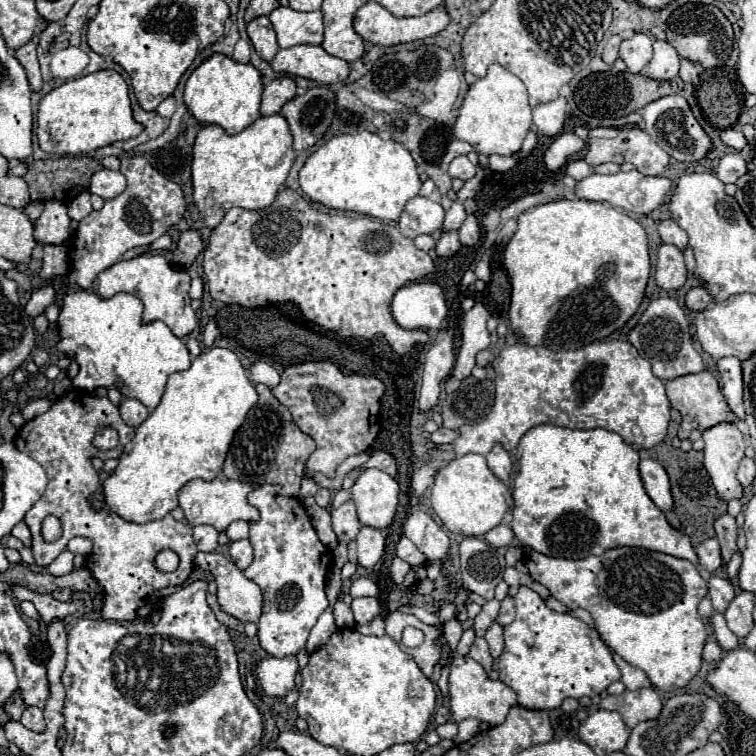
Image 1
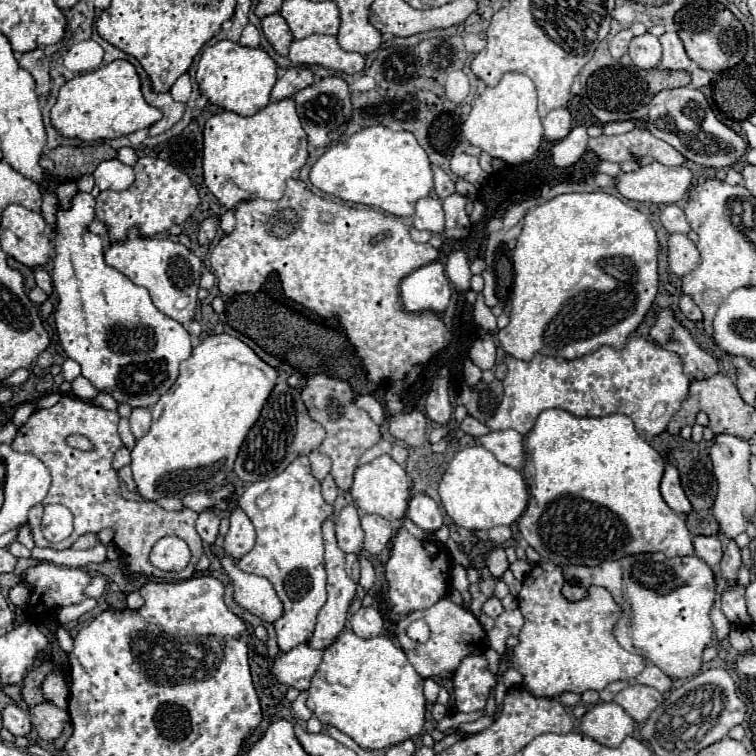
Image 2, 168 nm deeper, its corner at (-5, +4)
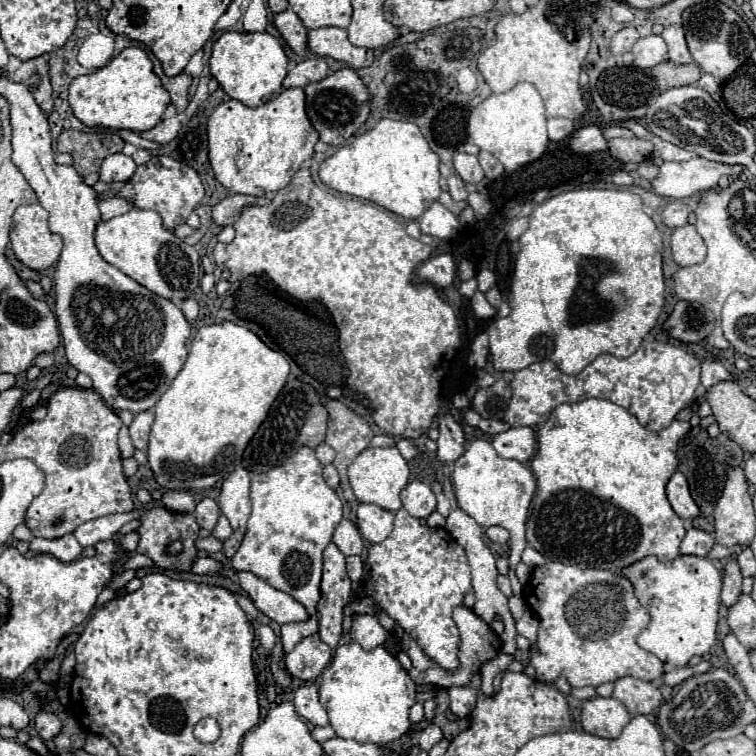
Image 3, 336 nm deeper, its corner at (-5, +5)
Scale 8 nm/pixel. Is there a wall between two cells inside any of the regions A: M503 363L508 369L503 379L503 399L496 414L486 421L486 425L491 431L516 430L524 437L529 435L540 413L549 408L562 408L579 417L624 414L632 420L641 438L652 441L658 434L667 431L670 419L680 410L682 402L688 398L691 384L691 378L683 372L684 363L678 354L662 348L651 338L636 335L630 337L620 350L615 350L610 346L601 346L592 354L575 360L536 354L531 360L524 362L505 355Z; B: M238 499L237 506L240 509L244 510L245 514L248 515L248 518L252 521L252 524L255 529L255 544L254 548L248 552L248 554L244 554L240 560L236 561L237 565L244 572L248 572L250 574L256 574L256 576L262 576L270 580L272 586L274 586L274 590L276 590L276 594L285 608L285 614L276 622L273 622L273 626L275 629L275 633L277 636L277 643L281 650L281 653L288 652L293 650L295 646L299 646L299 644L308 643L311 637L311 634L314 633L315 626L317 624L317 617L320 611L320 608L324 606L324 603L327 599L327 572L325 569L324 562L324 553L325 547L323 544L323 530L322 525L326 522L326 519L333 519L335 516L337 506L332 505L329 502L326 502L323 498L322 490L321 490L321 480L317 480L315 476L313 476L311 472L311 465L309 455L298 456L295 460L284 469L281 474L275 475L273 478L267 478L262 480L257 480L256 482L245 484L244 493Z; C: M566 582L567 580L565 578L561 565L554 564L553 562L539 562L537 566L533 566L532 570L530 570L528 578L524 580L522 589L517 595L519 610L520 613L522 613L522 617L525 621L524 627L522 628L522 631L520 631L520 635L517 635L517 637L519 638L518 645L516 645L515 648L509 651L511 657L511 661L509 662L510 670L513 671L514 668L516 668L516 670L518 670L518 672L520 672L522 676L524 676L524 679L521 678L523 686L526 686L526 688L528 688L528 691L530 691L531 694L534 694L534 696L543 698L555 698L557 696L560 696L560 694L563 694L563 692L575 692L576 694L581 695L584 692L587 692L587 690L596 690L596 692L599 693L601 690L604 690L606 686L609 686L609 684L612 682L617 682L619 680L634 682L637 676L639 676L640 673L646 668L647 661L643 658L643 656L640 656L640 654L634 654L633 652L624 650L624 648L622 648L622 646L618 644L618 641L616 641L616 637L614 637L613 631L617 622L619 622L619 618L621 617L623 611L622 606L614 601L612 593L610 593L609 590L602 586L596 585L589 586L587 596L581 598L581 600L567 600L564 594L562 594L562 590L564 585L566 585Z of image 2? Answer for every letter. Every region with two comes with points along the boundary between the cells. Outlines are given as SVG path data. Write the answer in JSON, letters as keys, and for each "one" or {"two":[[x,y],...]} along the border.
{"A":"one","B":"one","C":"one"}

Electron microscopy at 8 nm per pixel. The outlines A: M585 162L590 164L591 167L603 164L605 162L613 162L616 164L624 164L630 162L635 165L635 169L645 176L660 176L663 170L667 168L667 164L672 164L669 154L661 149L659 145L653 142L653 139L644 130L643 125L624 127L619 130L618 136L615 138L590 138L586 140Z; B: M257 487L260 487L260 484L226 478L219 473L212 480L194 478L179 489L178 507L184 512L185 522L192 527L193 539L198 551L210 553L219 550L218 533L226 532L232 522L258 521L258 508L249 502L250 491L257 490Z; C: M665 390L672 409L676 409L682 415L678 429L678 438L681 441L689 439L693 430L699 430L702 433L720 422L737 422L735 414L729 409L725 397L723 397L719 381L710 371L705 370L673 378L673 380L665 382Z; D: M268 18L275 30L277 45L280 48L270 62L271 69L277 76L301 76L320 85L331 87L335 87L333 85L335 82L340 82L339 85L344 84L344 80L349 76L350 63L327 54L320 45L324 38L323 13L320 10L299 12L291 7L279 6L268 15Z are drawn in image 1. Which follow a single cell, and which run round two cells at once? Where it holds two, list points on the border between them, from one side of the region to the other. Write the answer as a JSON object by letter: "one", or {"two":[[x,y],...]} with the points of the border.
{"A":"one","B":{"two":[[192,527],[209,524],[217,533]]},"C":"one","D":{"two":[[319,45],[300,43],[280,49]]}}

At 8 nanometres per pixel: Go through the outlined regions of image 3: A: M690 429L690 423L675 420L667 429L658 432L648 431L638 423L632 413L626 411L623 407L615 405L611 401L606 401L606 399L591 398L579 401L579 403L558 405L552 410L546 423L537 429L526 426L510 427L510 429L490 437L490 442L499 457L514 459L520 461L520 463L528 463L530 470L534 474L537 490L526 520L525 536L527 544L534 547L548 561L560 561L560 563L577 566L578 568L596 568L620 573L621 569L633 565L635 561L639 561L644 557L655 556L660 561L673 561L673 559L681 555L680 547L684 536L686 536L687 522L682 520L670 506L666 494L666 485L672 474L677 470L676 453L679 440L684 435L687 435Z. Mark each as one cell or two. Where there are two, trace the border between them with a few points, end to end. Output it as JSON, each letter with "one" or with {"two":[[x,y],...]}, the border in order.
{"A":{"two":[[536,429],[534,432],[536,444],[528,463]]}}

